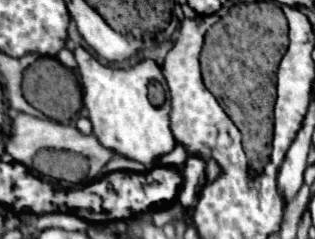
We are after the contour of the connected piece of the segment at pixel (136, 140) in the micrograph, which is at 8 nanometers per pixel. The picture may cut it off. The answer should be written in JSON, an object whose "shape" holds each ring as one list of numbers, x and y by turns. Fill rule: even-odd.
{"shape":[[84,48,74,50,78,72,82,80,84,92,84,108,88,110,88,118,92,122,92,134,98,142,112,150,114,154,136,160,144,166,156,166,160,156,174,150,176,140,170,130,171,103,164,98,164,90,158,82,164,82,162,70,156,62,144,60,130,70,112,70,100,64,90,52],[158,80,158,82,150,82],[148,84,150,84,150,100,148,100],[162,106,162,108,154,108]]}

